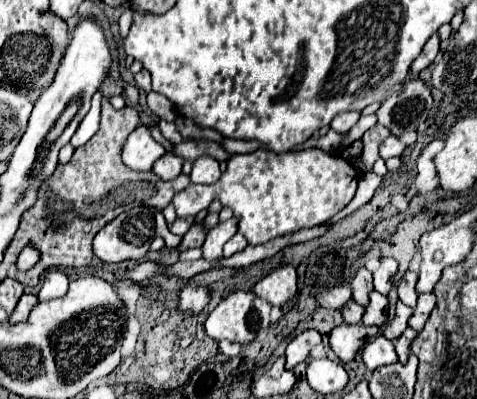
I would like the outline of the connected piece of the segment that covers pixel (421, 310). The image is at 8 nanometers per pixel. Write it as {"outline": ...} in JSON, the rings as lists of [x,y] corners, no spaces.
{"outline":[[[424,293],[424,295],[418,295],[418,303],[416,303],[416,309],[414,309],[414,315],[408,319],[408,325],[416,331],[420,331],[426,323],[426,319],[430,317],[432,309],[436,307],[436,295],[434,293]]]}

